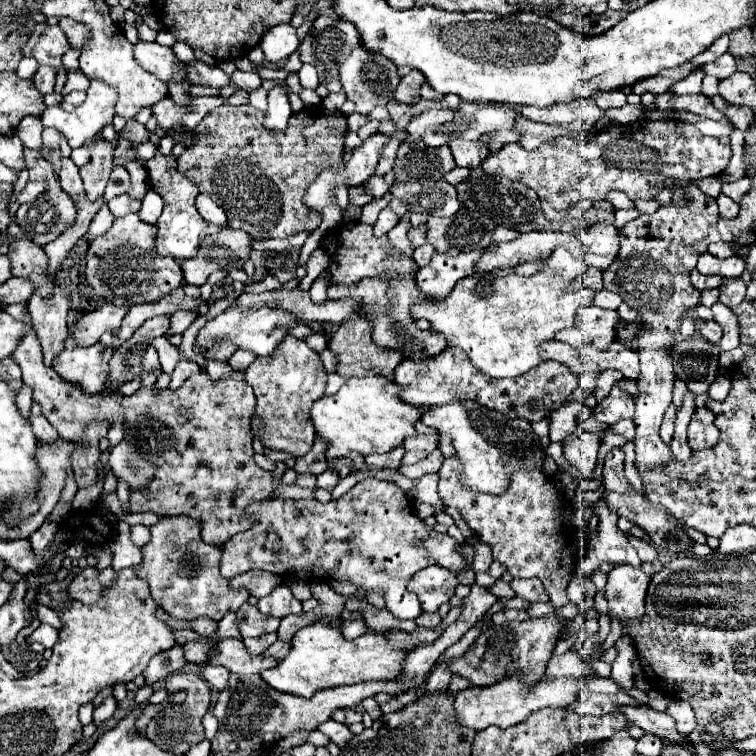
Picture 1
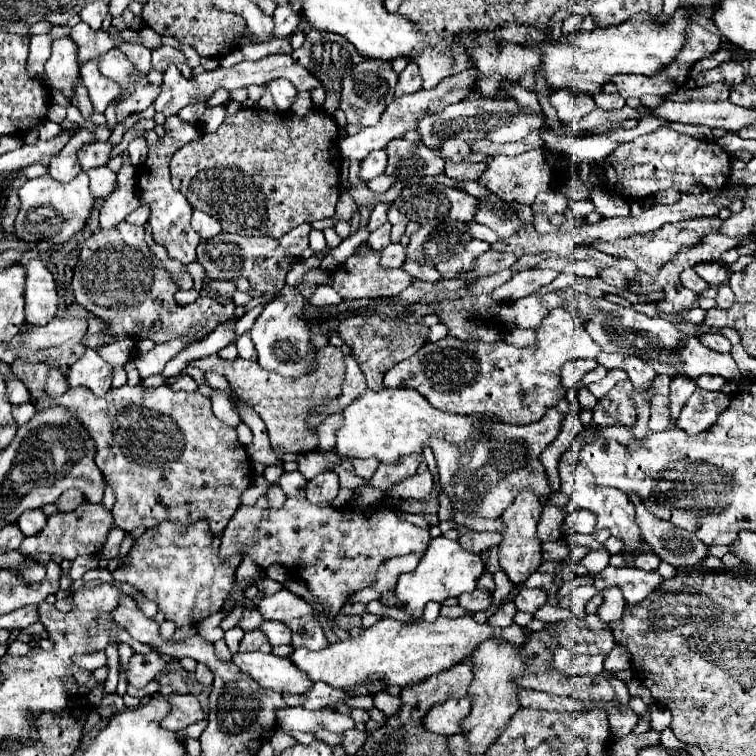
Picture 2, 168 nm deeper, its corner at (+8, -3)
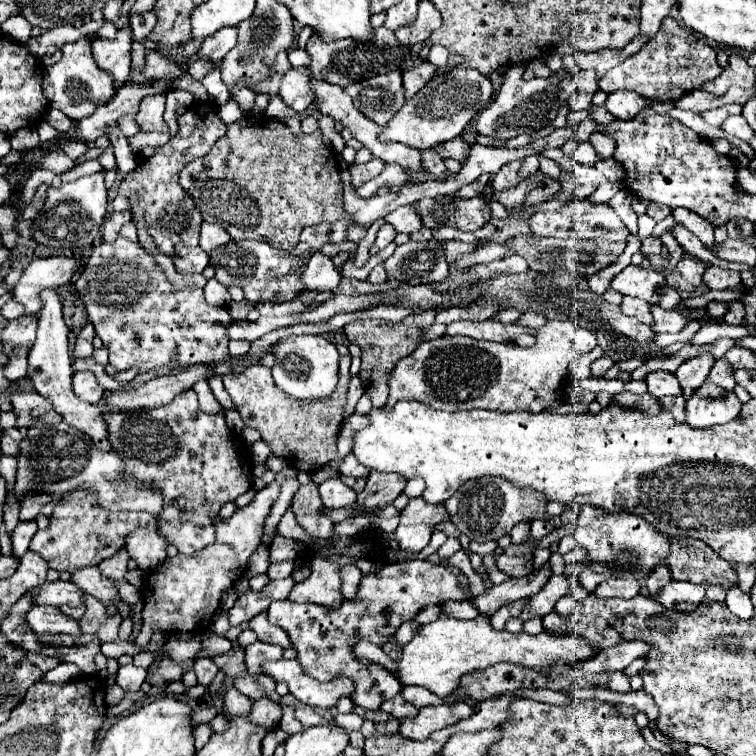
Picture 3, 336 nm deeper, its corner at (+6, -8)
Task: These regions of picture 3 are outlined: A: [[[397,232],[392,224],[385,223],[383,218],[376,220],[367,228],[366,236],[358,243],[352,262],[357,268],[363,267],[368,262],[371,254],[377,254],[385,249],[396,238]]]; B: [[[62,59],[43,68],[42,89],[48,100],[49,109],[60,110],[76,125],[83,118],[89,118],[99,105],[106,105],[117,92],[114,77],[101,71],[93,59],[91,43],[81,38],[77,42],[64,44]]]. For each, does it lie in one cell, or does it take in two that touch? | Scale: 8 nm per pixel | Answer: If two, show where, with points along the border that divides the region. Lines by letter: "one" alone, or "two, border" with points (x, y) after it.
A: two, border (385, 223), (375, 235), (375, 239), (368, 250), (370, 255)
B: one

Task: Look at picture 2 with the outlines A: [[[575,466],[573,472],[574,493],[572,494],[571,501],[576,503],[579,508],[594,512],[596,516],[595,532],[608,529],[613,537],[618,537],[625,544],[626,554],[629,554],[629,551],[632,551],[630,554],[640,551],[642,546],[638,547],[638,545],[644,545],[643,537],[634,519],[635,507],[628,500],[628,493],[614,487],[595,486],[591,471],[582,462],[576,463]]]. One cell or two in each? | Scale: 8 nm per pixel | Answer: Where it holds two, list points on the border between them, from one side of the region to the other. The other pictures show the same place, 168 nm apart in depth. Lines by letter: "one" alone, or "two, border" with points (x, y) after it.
A: one

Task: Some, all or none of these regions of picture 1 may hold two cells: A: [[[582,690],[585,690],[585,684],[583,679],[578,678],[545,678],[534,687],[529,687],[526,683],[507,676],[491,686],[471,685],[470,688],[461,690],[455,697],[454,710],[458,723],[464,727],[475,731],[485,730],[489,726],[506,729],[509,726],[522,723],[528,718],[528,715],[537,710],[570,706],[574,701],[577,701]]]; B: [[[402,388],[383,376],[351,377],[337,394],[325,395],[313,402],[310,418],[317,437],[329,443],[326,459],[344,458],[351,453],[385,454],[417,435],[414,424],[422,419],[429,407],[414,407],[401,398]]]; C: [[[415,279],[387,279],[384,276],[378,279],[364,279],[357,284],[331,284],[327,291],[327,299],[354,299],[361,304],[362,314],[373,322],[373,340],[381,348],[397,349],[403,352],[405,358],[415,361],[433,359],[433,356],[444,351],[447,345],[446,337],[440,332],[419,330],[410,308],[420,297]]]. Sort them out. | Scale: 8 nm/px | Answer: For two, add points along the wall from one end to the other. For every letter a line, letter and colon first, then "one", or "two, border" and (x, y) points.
A: one
B: one
C: one

